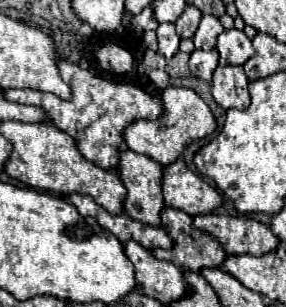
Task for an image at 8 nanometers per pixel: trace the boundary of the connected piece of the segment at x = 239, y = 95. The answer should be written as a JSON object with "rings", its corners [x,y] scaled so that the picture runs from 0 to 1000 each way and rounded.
{"rings":[[[787,212],[745,238],[738,303],[780,355],[864,355],[864,342],[878,336],[864,277],[871,264],[850,238],[850,218]]]}

